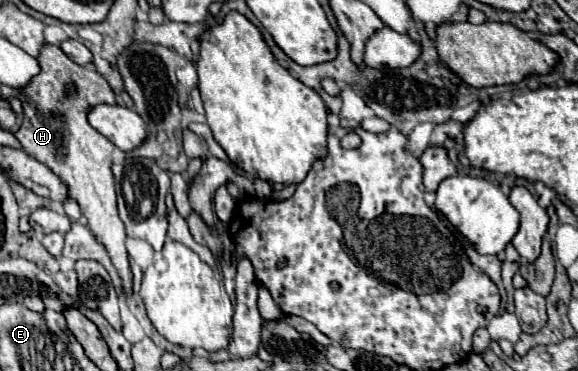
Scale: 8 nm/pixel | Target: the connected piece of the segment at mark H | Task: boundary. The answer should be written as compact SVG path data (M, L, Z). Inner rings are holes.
M44 45L40 51L38 63L42 67L40 75L36 75L28 87L24 87L22 95L18 95L24 103L24 123L16 133L24 153L34 157L36 161L44 163L52 169L54 175L66 185L70 197L80 205L82 215L88 221L88 229L94 233L96 241L104 245L108 251L120 279L124 285L126 295L132 293L132 269L128 263L126 251L126 229L118 217L116 207L116 185L112 177L112 143L100 135L88 123L88 109L94 109L100 103L116 105L118 97L110 89L108 81L100 77L94 69L76 65L66 53L56 45ZM66 83L76 85L74 95L66 95Z

